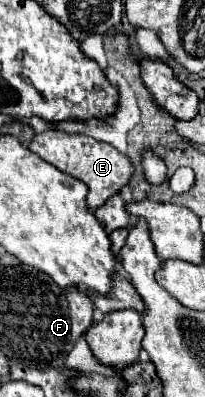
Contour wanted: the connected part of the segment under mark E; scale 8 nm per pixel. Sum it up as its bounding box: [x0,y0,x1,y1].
[30,129,132,211]

